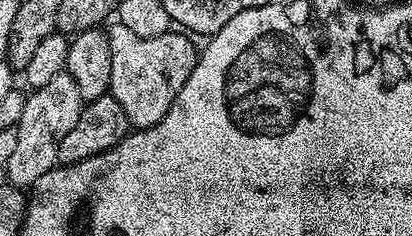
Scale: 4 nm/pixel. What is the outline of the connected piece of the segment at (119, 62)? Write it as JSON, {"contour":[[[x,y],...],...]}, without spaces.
{"contour":[[[117,22],[110,27],[106,29],[109,54],[113,58],[109,94],[121,102],[125,118],[129,118],[132,129],[153,126],[161,122],[165,114],[169,114],[173,98],[177,98],[177,94],[181,94],[181,86],[189,82],[189,74],[193,74],[193,66],[199,61],[197,44],[195,48],[191,41],[194,39],[179,30],[166,32],[157,38],[137,38],[137,34]]]}

